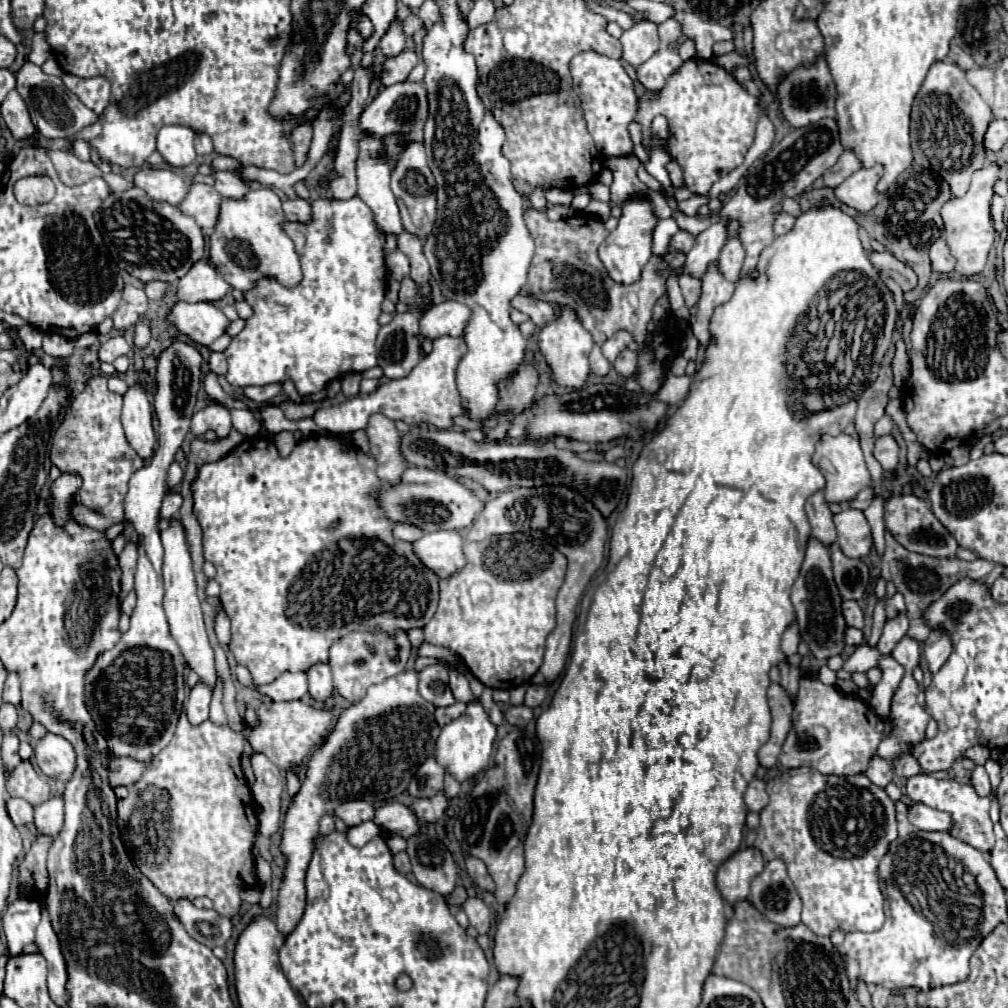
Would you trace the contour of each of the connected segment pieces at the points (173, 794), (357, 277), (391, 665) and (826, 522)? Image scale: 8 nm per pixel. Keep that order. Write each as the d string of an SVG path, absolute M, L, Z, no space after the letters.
M182 714L172 742L154 756L152 766L130 788L130 794L138 794L146 786L162 786L166 790L166 806L170 806L170 850L166 850L166 862L154 866L154 862L142 862L134 854L134 866L170 900L192 902L198 896L208 896L214 902L214 910L226 918L240 912L240 890L258 884L252 856L258 830L256 802L240 766L248 734L250 726L234 732L210 720L192 726Z
M316 198L314 202L310 202L310 208L312 208L312 218L310 222L302 224L302 222L290 222L290 220L284 220L282 222L282 230L286 230L286 234L292 238L294 246L296 246L296 252L300 256L300 266L302 266L302 280L300 284L296 284L294 288L288 288L288 286L282 286L276 278L260 278L256 282L254 288L246 290L244 292L244 300L252 306L252 316L246 320L246 326L244 330L232 338L230 346L224 350L224 356L228 358L228 374L226 374L226 380L232 384L232 386L240 386L240 388L246 388L246 386L266 386L266 384L284 384L286 380L292 380L298 394L300 396L310 396L310 394L316 394L320 390L324 390L324 386L334 380L334 378L340 378L348 372L364 372L368 368L374 368L376 366L376 352L374 350L374 342L376 342L376 336L378 336L378 330L380 330L380 324L378 324L378 316L380 316L380 304L384 300L384 292L386 292L386 278L388 274L382 274L382 270L374 270L374 266L344 266L344 264L338 264L338 250L384 250L384 244L386 244L386 234L382 234L382 228L374 222L374 214L372 210L358 198L348 198L348 200L336 200L336 198Z
M394 630L394 634L382 632L350 632L330 646L330 668L334 676L334 686L348 702L356 704L366 696L368 686L384 682L406 670L412 656L412 644L404 630Z
M816 492L806 502L806 514L812 526L812 536L820 540L824 546L830 546L836 542L836 526L832 522L832 512L828 508L828 502L824 500L822 492Z

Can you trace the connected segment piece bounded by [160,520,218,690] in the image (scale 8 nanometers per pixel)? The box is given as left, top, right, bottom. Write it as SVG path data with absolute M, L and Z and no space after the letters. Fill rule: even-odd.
M172 520L172 526L168 530L162 530L162 544L164 544L164 586L166 586L166 596L164 596L164 610L170 622L170 632L176 644L180 646L180 652L184 654L188 666L200 676L200 682L206 684L210 690L216 688L218 682L218 672L214 666L214 650L210 648L206 630L204 630L204 620L202 620L202 610L200 602L196 596L196 582L194 582L194 572L192 572L192 560L184 536L184 528L178 520Z

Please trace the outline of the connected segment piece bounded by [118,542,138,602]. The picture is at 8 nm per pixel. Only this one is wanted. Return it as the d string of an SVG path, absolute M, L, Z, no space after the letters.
M130 542L126 544L124 552L118 556L118 566L122 570L122 590L120 590L120 602L126 598L126 594L134 588L134 570L136 570L136 546Z

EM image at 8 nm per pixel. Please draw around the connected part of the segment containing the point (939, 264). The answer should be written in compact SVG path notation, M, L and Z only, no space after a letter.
M944 238L936 240L932 246L930 246L930 262L932 262L932 270L940 272L940 274L950 274L954 272L954 258L944 242Z

